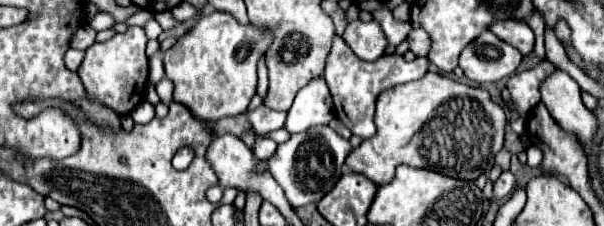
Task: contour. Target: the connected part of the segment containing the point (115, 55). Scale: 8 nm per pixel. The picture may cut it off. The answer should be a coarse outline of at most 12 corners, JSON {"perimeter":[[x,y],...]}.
{"perimeter":[[144,27],[88,47],[86,97],[116,115],[146,99]]}

